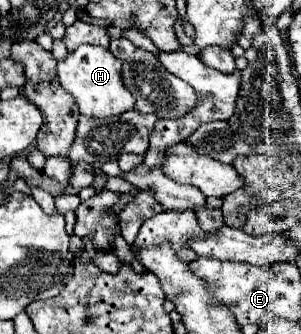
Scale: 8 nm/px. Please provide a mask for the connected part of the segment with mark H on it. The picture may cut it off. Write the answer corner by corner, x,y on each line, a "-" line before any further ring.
83,46
75,52
69,52
67,58
57,60
57,78
59,84
75,98
79,112
91,118
107,118
119,116
125,110
131,110
135,100
121,82
121,60
113,58
109,50
101,46

